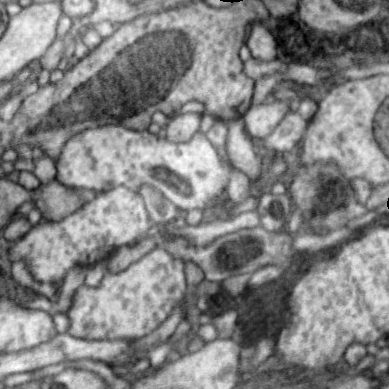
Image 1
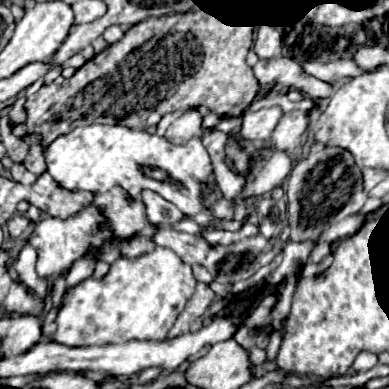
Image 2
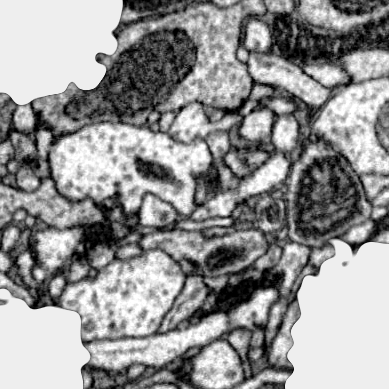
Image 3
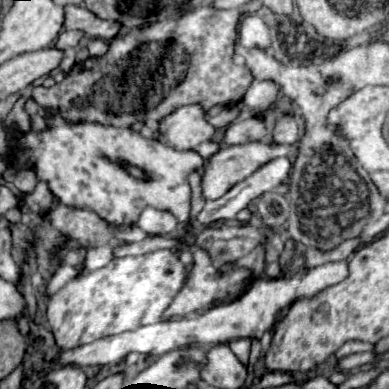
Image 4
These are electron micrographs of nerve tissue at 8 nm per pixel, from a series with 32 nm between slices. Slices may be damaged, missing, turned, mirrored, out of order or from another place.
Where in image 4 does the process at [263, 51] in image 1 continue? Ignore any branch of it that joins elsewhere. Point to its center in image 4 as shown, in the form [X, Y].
[255, 33]

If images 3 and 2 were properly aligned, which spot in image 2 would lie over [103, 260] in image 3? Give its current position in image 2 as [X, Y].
[111, 253]

